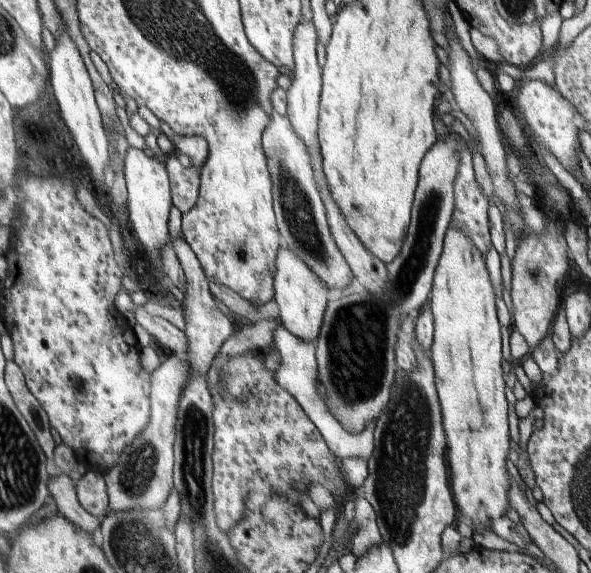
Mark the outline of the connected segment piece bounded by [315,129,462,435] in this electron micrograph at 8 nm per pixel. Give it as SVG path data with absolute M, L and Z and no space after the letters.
M444 129L444 135L430 148L429 153L422 160L420 169L420 183L417 185L416 199L413 203L412 220L405 237L404 247L397 259L386 265L388 284L386 290L380 294L363 290L361 293L331 297L326 304L322 327L316 340L316 361L320 384L326 392L325 403L329 413L351 435L364 432L368 426L366 422L376 422L389 406L390 386L394 386L394 346L396 346L396 332L400 328L400 320L412 310L420 310L428 302L428 296L433 293L433 277L440 263L441 253L444 251L445 236L450 228L450 220L454 213L454 180L457 180L458 166L460 166L460 150L458 138L462 134L449 133Z

